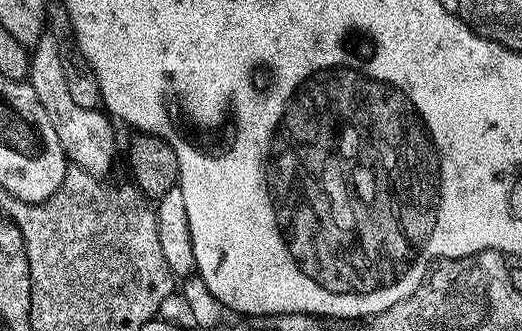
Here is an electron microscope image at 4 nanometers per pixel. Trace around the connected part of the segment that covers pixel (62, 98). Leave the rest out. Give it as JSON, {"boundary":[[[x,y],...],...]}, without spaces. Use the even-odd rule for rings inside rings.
{"boundary":[[[51,34],[41,36],[40,41],[31,49],[30,55],[32,65],[28,71],[27,83],[31,84],[34,94],[38,94],[42,110],[46,110],[50,117],[54,134],[58,134],[62,142],[64,155],[75,167],[90,174],[98,177],[108,174],[112,168],[112,159],[116,156],[116,132],[112,129],[113,121],[100,108],[78,106],[78,102],[74,102],[70,86],[66,86],[62,47],[60,48],[59,42]]]}

